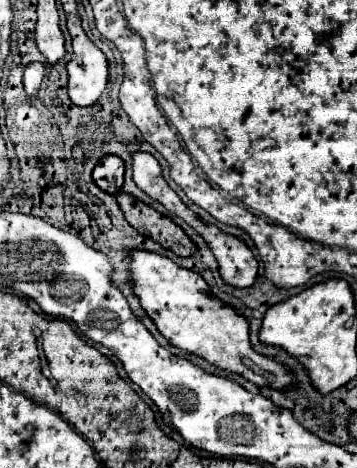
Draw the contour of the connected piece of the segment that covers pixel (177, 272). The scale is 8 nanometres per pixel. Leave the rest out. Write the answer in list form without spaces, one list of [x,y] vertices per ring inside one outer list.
[[[133,250],[129,260],[129,284],[139,296],[141,308],[173,346],[201,356],[209,364],[237,372],[257,386],[283,390],[291,384],[293,376],[289,376],[279,362],[251,350],[249,322],[233,308],[217,300],[197,272],[181,268],[167,256],[147,250]]]

